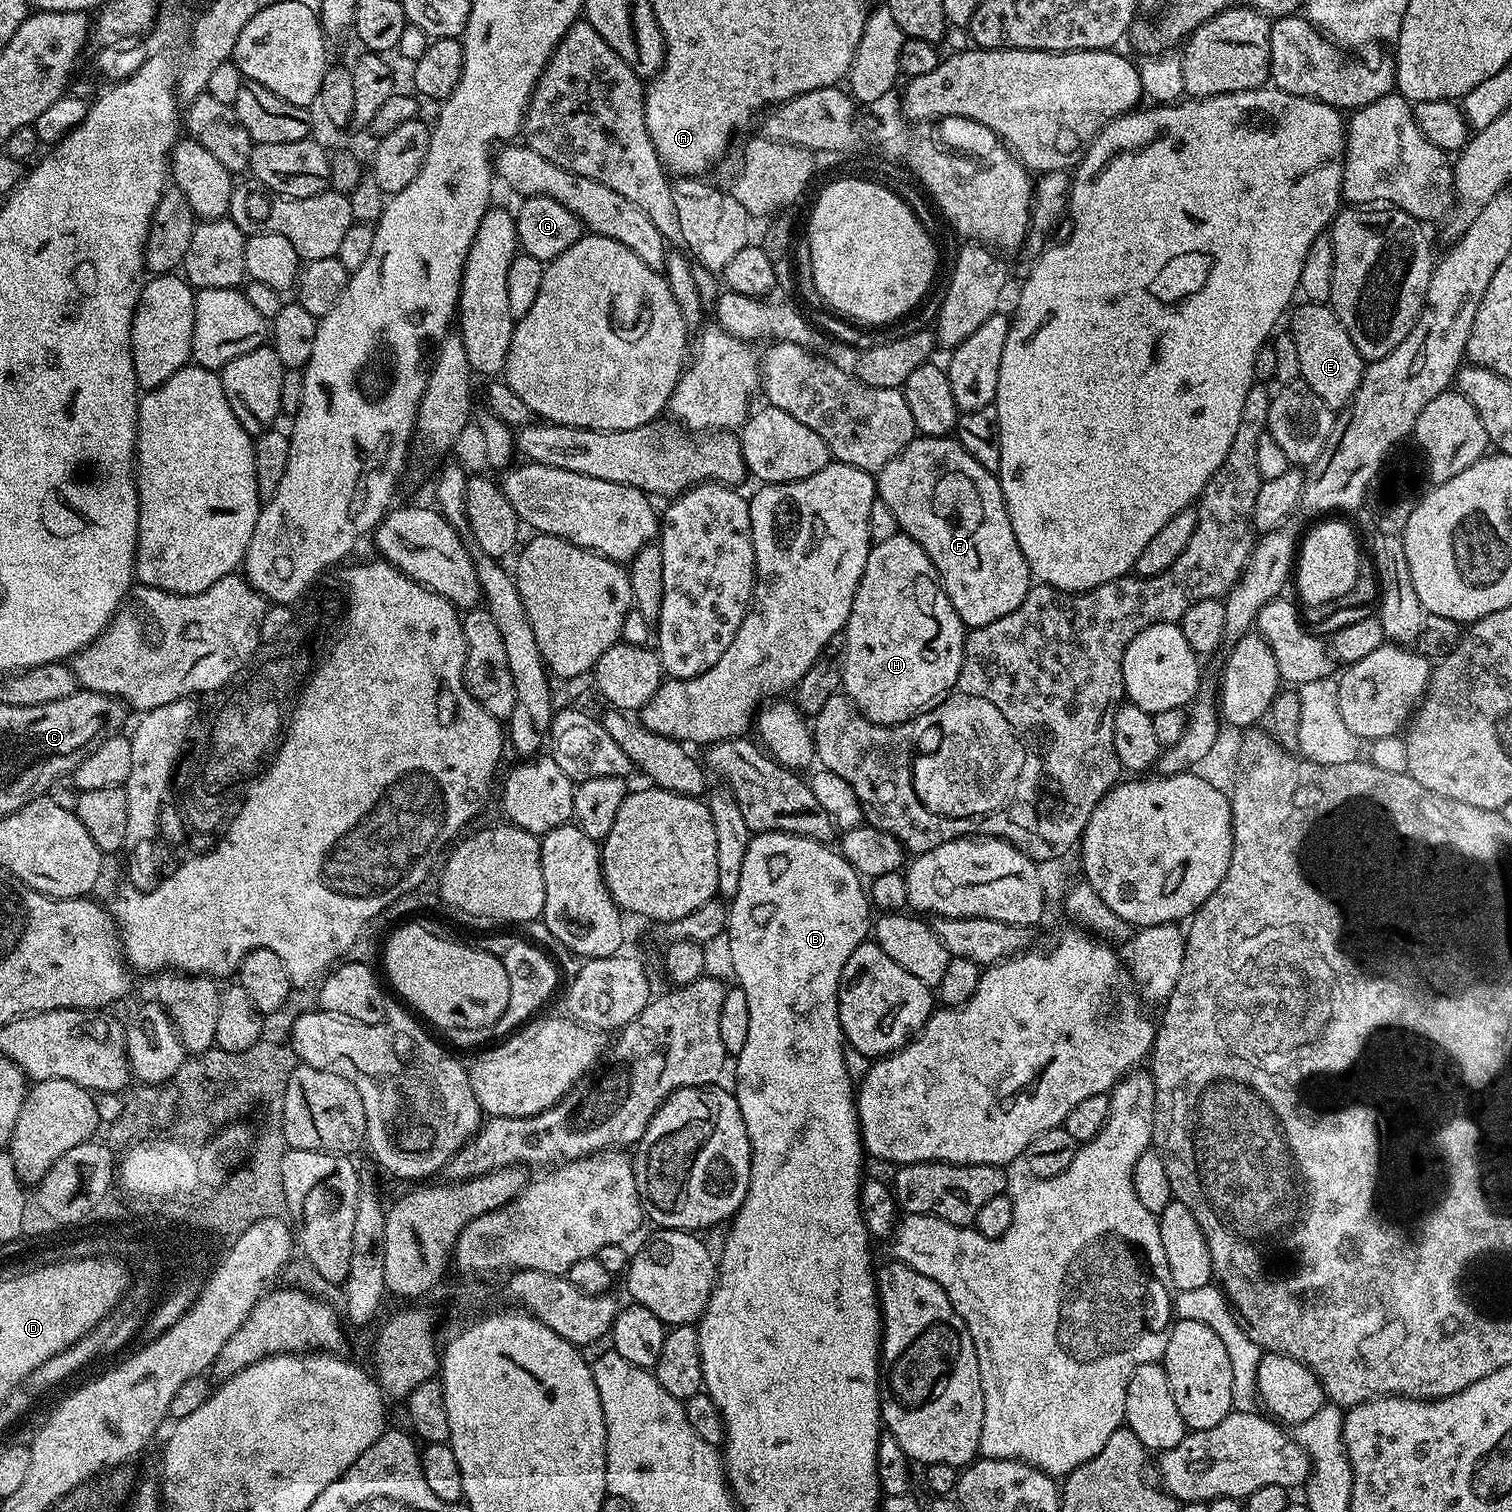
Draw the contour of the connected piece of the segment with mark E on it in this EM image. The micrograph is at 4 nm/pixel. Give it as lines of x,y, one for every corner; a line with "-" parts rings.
1304,302
1301,305
1296,313
1291,313
1290,328
1294,346
1298,346
1300,379
1306,381
1310,390
1314,390
1314,394
1318,394
1318,398
1322,398
1326,406
1343,410
1348,407
1352,395
1362,382
1366,361
1354,342
1350,342
1350,334
1341,326
1339,318
1327,303

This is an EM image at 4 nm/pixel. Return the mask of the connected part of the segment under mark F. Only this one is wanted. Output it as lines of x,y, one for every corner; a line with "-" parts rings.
917,435
876,476
878,499
886,502
898,518
903,535
910,537
930,558
936,567
936,575
944,593
950,598
958,618
969,629
981,628
998,618
1006,618
1026,598
1034,583
1032,571
1014,538
1014,526
1010,526
1010,514
1006,510
1004,495
997,473
987,472
962,445
948,436

